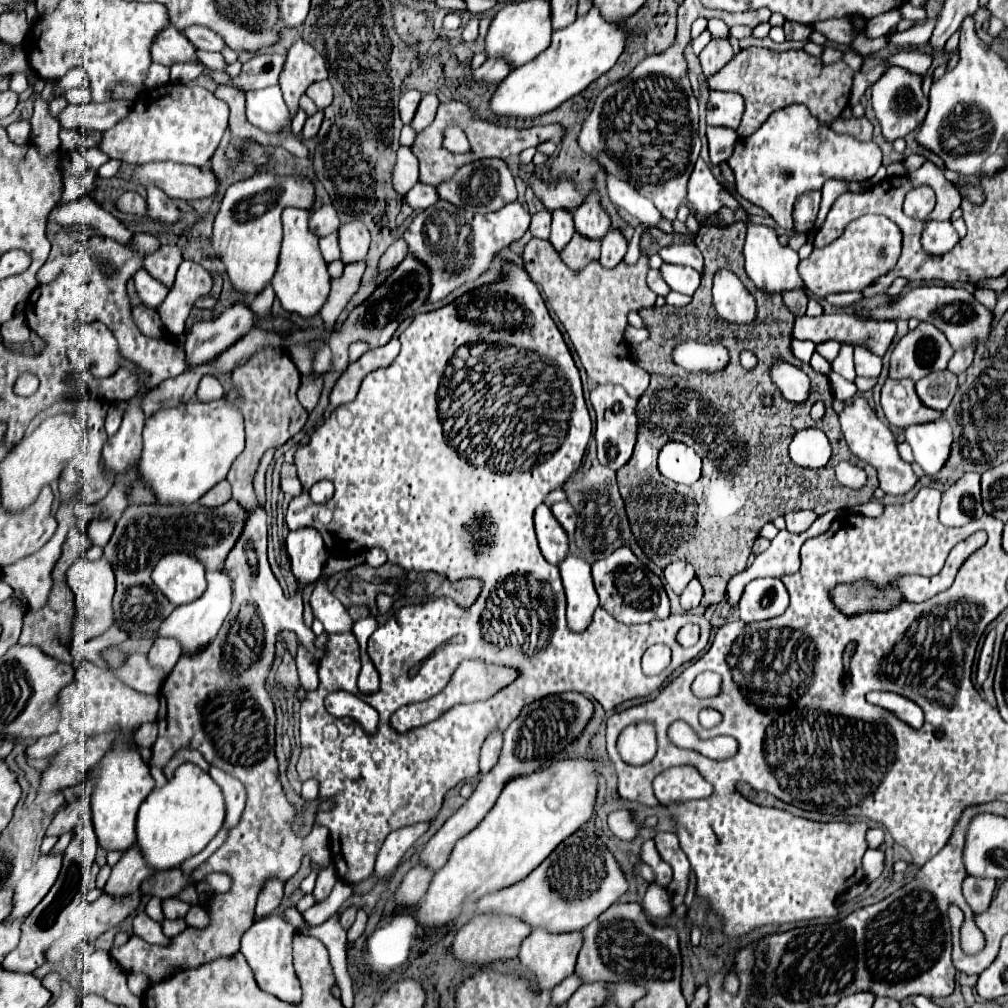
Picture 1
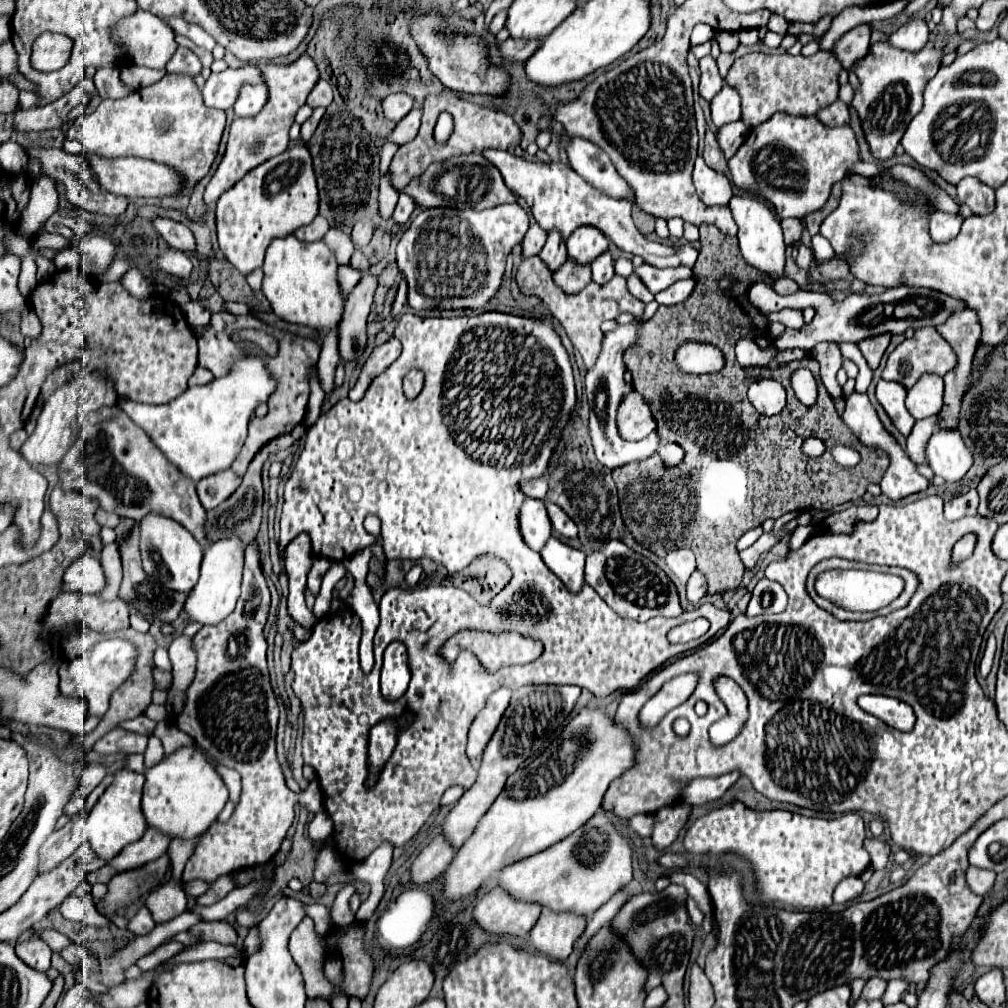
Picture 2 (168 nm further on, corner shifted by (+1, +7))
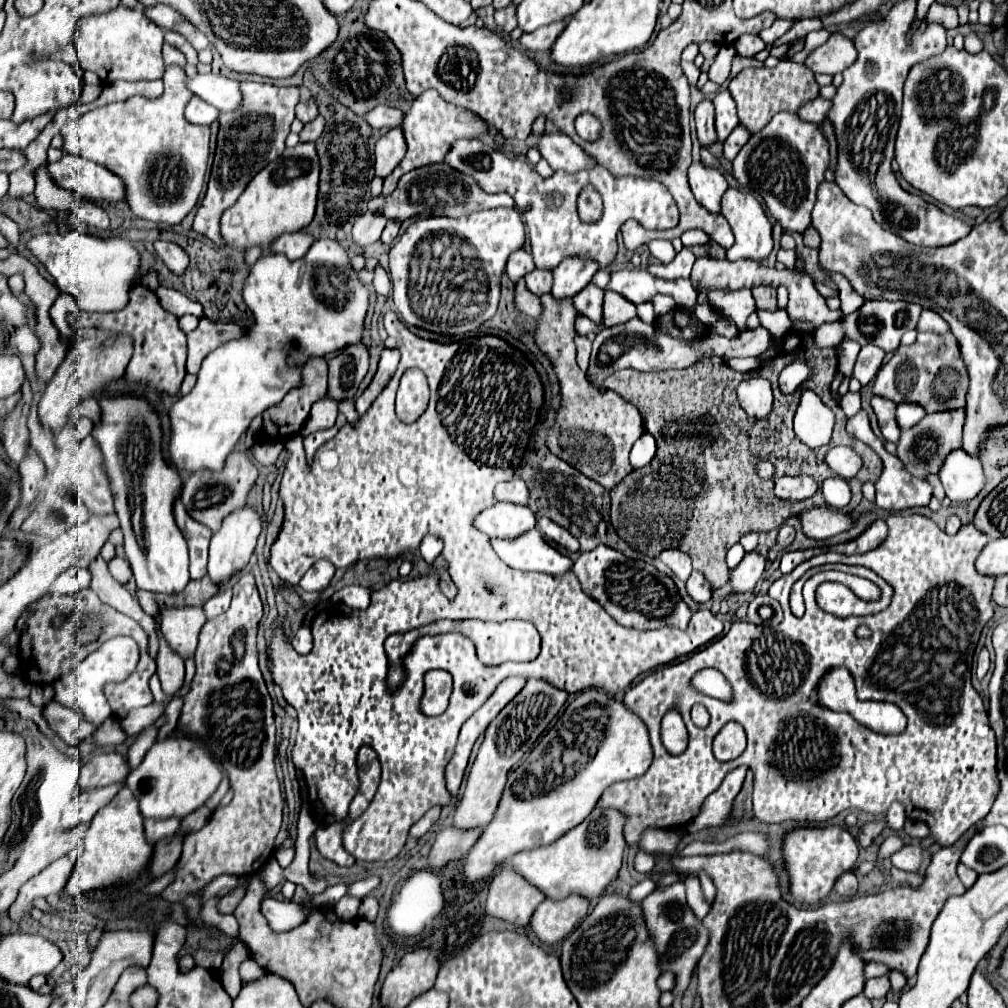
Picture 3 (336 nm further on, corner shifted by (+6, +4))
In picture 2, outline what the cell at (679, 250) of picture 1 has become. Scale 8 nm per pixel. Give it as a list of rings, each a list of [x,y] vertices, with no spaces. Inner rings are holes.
[[[485,150],[483,154],[489,162],[493,162],[499,168],[505,184],[527,200],[541,228],[551,230],[555,226],[563,234],[563,238],[567,238],[577,226],[591,224],[591,226],[597,226],[607,238],[611,238],[623,252],[639,254],[651,266],[657,266],[657,268],[691,266],[693,268],[697,260],[697,250],[693,246],[663,246],[659,242],[647,240],[631,220],[631,202],[615,200],[607,194],[601,194],[601,190],[595,190],[593,186],[589,186],[571,166],[563,162],[551,162],[551,164],[527,162],[507,150]]]

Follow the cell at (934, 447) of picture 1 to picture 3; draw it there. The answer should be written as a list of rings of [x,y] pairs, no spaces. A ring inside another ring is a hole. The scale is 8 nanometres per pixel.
[[[962,449],[950,453],[944,461],[944,469],[940,469],[940,481],[944,485],[946,497],[952,503],[970,503],[986,485],[986,477],[982,471],[982,463],[974,457],[968,457]]]

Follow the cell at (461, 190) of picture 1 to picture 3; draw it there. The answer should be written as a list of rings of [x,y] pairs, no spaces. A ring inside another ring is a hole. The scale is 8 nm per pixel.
[[[444,163],[418,167],[410,173],[406,173],[398,181],[398,187],[390,197],[378,195],[368,201],[368,209],[376,209],[376,211],[384,213],[384,217],[392,219],[392,221],[404,221],[414,215],[458,217],[464,213],[482,211],[482,209],[496,209],[496,207],[514,207],[514,201],[512,201],[512,197],[508,197],[508,193],[488,195],[488,193],[476,189],[476,183],[472,181],[472,177],[464,177],[464,175],[456,173],[454,169],[448,169],[448,165],[444,165]]]

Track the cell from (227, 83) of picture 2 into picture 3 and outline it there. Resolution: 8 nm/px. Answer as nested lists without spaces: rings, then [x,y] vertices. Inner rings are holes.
[[[192,97],[184,109],[184,117],[192,125],[210,125],[212,121],[216,121],[218,113],[220,111],[216,111],[216,107],[204,105],[204,101],[196,101],[196,97]]]

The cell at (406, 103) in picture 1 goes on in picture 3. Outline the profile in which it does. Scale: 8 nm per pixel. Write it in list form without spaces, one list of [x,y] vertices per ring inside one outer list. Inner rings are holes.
[[[376,105],[364,119],[372,129],[392,129],[392,127],[400,127],[402,111],[390,105]]]

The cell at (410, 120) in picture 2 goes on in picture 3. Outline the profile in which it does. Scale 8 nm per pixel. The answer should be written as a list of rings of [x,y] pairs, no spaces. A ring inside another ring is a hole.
[[[400,127],[390,129],[386,135],[382,135],[376,141],[376,163],[374,163],[376,177],[382,179],[388,177],[404,159],[404,153],[406,149],[404,149],[404,137],[400,133]]]

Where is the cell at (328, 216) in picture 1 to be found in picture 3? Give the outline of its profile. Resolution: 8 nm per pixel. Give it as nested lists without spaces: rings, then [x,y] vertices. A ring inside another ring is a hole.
[[[296,231],[296,233],[284,233],[282,237],[274,239],[270,245],[270,253],[282,253],[286,255],[290,261],[296,261],[300,257],[306,255],[306,251],[310,249],[310,245],[314,243],[314,237],[304,233],[304,231]]]

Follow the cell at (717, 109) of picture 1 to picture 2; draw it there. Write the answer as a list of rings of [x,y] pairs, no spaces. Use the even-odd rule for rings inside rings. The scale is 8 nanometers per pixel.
[[[725,84],[725,86],[719,90],[719,94],[711,100],[711,116],[713,116],[713,124],[715,124],[717,128],[741,118],[739,94],[737,94],[731,86]]]

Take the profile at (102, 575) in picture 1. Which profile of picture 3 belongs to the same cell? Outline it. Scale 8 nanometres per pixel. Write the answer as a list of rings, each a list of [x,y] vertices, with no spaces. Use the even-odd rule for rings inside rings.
[[[116,557],[116,559],[110,563],[110,571],[112,571],[114,577],[120,577],[122,583],[128,583],[128,579],[130,579],[130,575],[132,575],[130,563],[128,563],[128,559],[124,559],[124,557]]]

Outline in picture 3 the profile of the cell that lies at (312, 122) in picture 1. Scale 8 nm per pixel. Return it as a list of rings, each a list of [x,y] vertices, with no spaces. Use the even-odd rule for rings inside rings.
[[[318,115],[314,121],[310,121],[308,125],[304,125],[304,129],[300,131],[300,141],[316,141],[322,135],[324,125],[326,125],[324,117]]]

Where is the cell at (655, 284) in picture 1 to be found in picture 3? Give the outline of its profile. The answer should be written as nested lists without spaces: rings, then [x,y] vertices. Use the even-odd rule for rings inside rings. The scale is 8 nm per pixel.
[[[604,293],[604,327],[622,325],[636,317],[636,307],[618,293]]]

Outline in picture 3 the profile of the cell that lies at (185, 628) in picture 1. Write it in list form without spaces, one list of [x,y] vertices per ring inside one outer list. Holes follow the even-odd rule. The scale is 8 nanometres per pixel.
[[[244,505],[242,509],[236,509],[228,517],[224,517],[220,529],[212,535],[210,559],[208,559],[208,577],[212,577],[220,585],[226,585],[228,579],[236,571],[240,571],[240,569],[244,569],[248,565],[250,555],[254,553],[258,535],[262,531],[262,521],[264,521],[262,515],[254,507],[250,507],[250,505]]]

